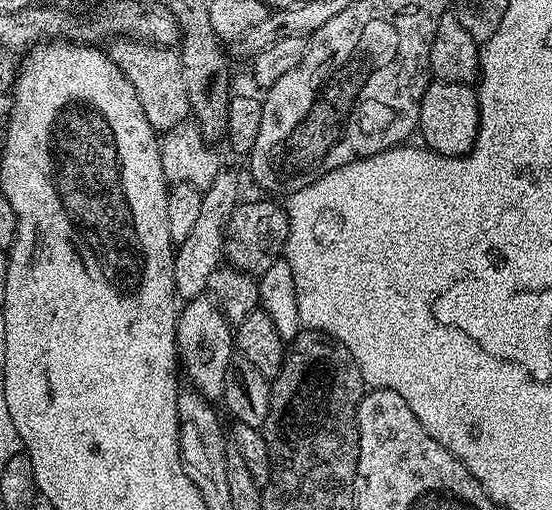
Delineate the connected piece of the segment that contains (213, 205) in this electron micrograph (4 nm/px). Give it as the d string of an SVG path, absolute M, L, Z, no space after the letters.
M226 169L219 170L216 181L202 192L200 217L196 217L196 226L188 232L182 243L177 244L174 252L174 294L179 300L189 301L207 294L208 277L217 267L223 266L226 249L226 222L232 217L238 206L238 179Z

